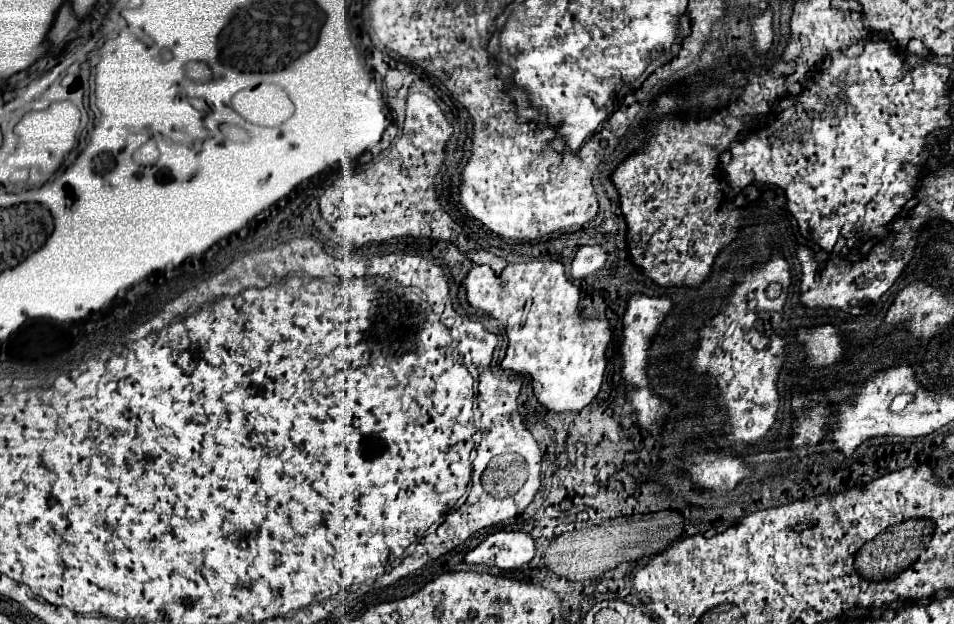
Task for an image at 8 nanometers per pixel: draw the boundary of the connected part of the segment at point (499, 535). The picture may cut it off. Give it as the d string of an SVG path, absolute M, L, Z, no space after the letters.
M494 532L490 536L486 536L474 550L470 550L464 556L466 564L486 564L486 566L496 566L500 570L516 570L520 566L524 566L526 562L530 562L534 558L536 546L530 534L524 532Z

